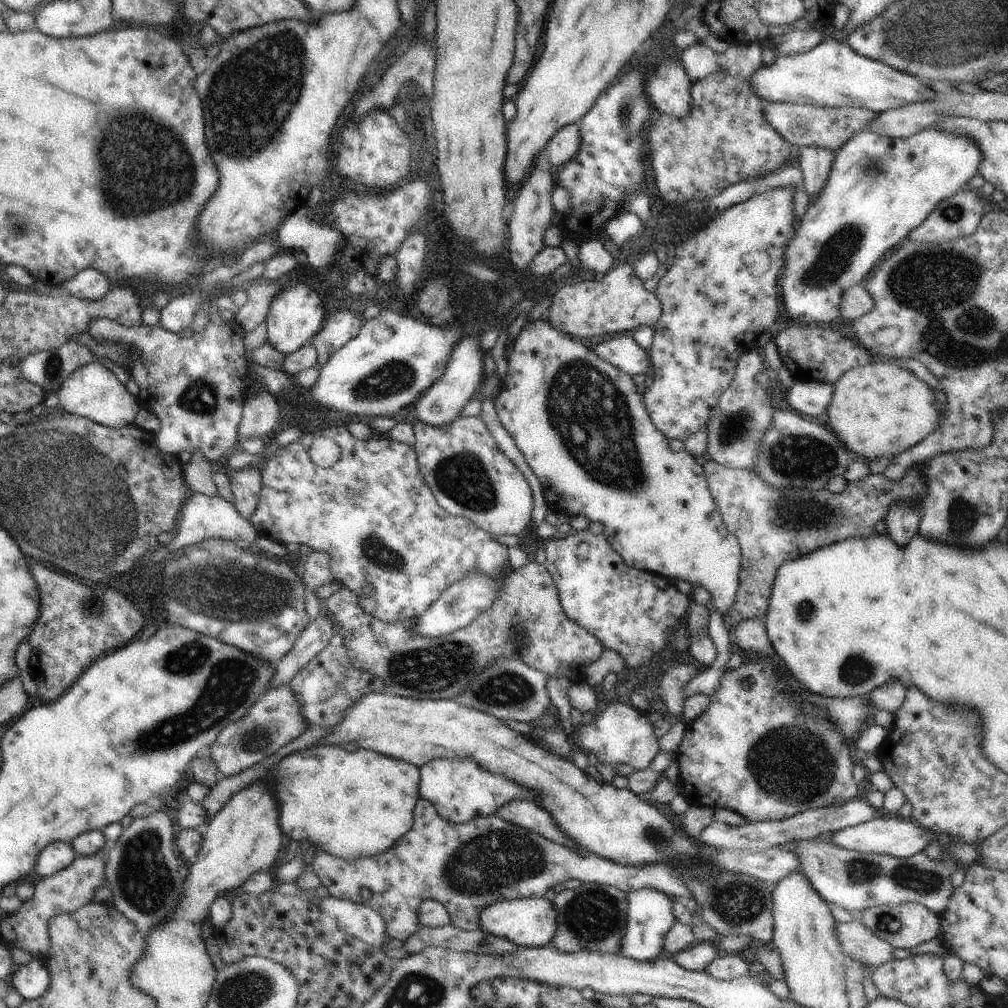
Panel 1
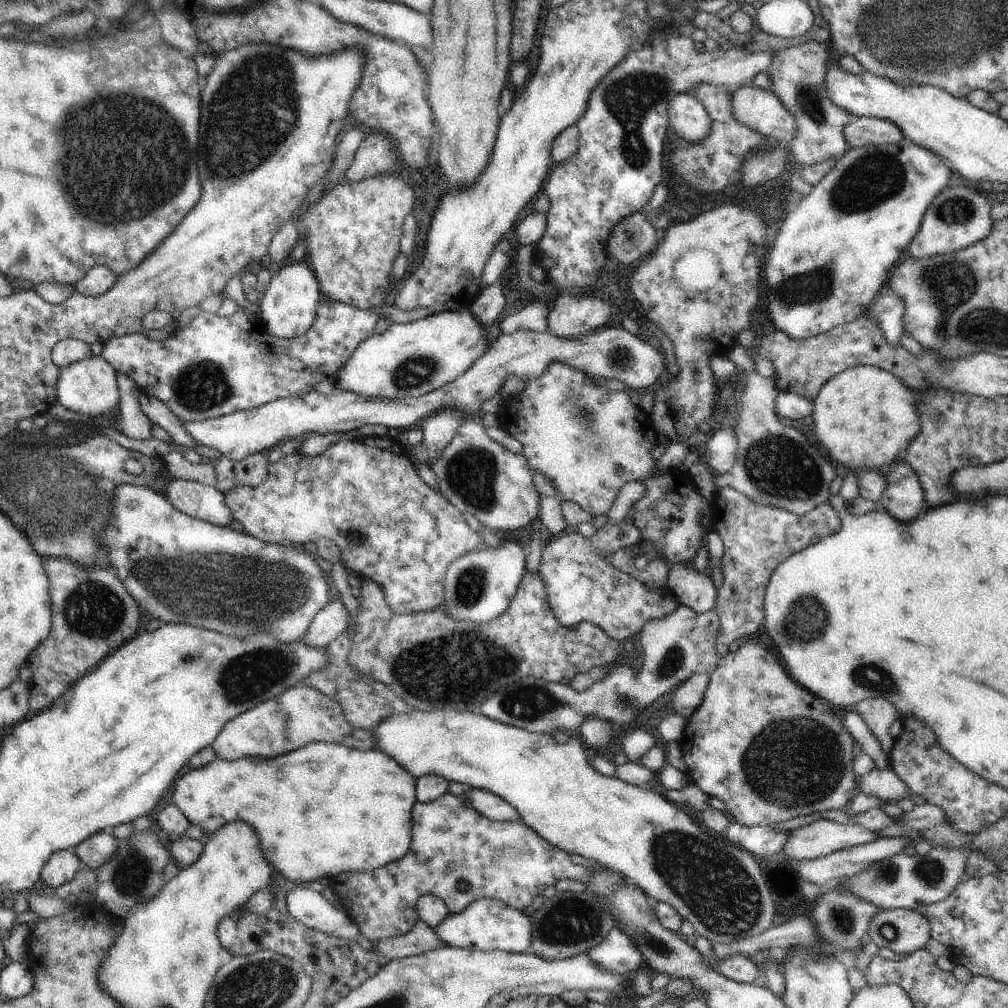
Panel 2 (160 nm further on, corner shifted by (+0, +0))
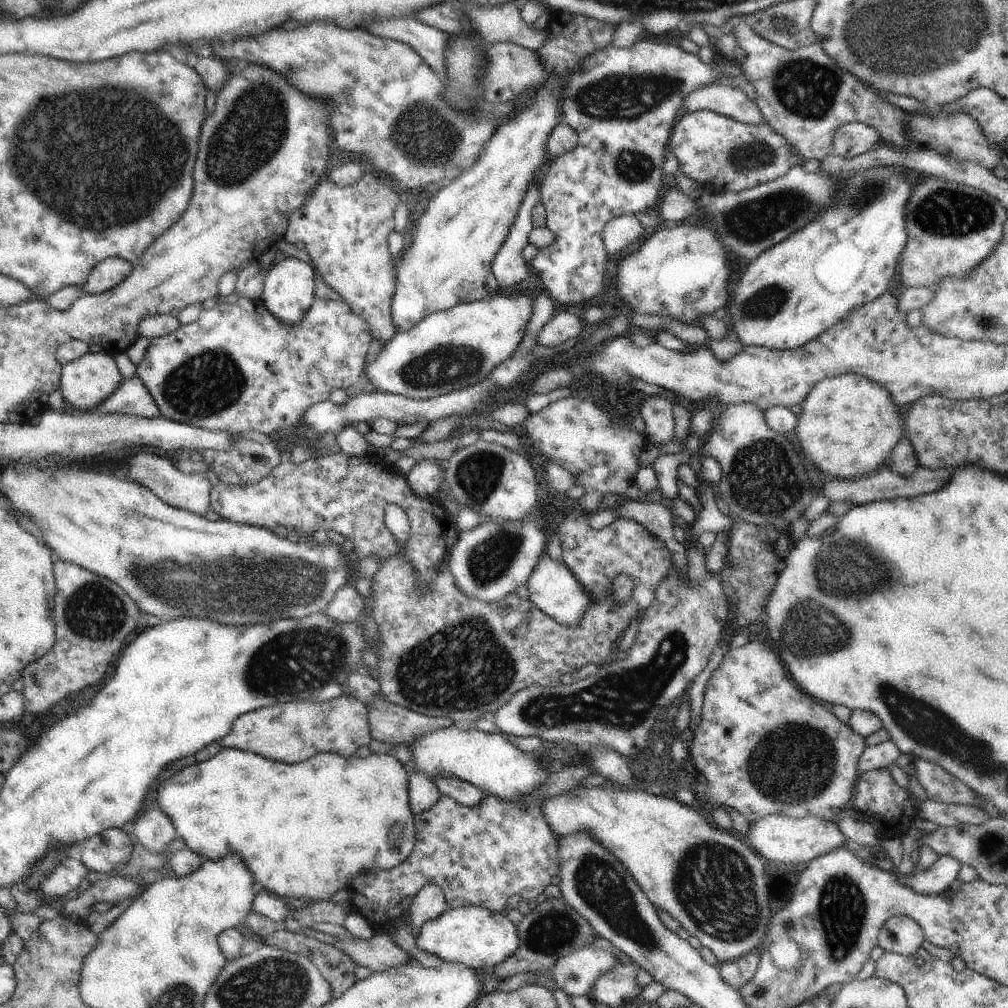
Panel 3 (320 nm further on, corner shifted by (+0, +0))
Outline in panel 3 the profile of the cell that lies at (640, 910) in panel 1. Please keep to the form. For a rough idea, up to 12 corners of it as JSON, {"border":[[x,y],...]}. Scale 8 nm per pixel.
{"border":[[583,948],[558,959],[552,979],[569,997],[588,995],[619,962]]}

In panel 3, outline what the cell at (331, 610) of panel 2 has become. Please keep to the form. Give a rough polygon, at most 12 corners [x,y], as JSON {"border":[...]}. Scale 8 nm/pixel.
{"border":[[344,585],[324,613],[347,623],[363,615],[365,601]]}

